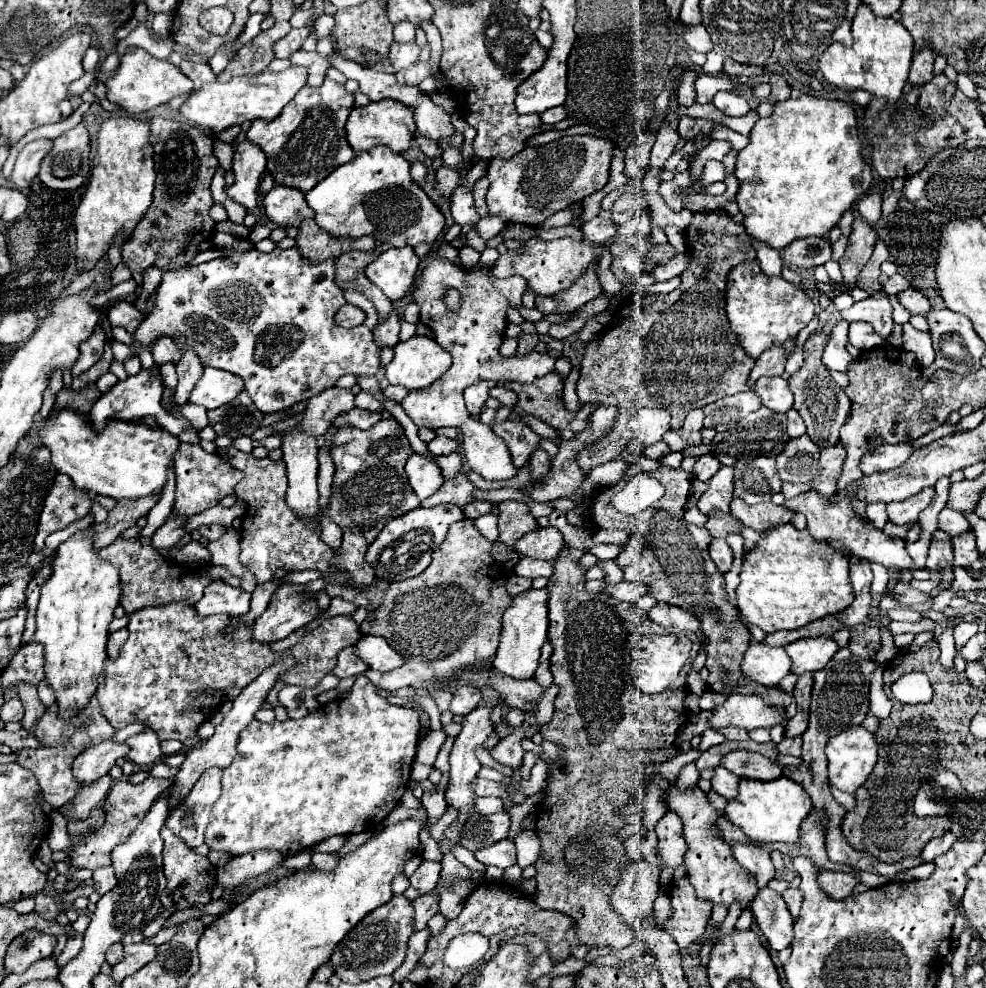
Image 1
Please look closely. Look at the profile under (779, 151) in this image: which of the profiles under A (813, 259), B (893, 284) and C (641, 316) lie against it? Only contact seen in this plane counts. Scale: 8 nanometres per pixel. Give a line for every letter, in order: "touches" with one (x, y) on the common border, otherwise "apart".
A: touches (804, 239)
B: apart
C: touches (746, 231)

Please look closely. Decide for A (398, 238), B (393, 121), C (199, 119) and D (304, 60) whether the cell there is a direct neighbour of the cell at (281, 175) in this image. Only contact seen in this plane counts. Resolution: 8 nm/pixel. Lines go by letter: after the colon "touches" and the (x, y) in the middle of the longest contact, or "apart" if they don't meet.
A: touches (329, 174)
B: touches (346, 133)
C: touches (281, 110)
D: touches (316, 87)

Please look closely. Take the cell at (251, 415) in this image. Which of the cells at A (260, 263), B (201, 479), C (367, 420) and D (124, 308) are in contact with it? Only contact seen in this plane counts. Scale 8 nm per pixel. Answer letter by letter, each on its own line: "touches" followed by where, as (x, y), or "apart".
A: touches (253, 402)
B: apart
C: apart
D: apart

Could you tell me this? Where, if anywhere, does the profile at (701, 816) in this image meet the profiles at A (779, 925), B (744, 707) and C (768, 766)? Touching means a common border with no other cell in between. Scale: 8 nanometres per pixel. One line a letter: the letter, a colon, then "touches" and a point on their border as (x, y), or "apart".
A: touches (754, 899)
B: apart
C: apart

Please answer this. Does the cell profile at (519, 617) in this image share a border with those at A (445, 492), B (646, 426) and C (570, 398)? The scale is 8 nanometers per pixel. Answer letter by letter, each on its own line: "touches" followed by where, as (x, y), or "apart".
A: apart
B: apart
C: apart

